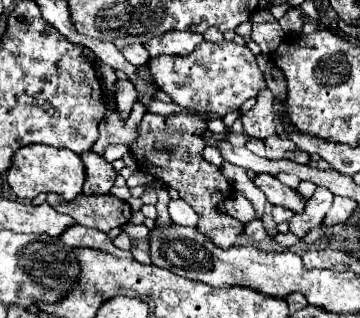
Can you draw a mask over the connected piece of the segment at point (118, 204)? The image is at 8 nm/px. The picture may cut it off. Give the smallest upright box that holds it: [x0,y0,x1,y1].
[48,192,132,232]

